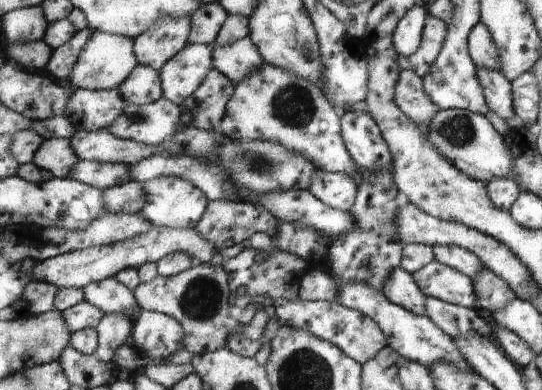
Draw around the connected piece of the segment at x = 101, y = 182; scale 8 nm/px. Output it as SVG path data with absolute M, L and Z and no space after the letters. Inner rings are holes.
M80 160L67 174L69 178L105 190L131 180L131 169L124 164L111 164L96 160Z

